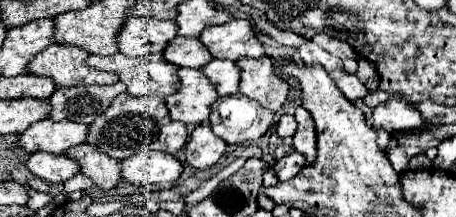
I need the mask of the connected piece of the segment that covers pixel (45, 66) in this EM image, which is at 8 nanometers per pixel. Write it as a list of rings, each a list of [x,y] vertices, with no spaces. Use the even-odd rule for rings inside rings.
[[[50,44],[48,48],[44,48],[44,52],[38,52],[38,56],[34,56],[34,60],[28,64],[28,72],[52,78],[58,88],[118,82],[116,74],[86,66],[86,58],[88,52],[82,48]]]

